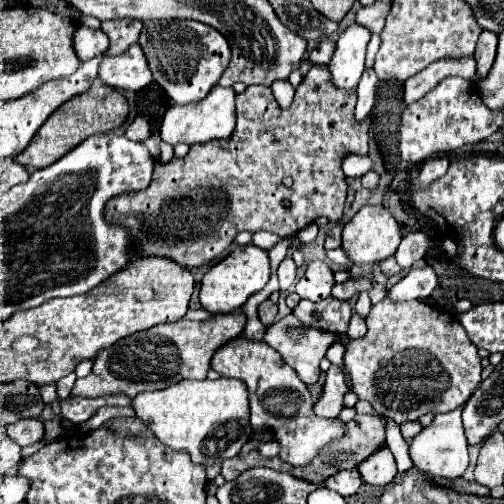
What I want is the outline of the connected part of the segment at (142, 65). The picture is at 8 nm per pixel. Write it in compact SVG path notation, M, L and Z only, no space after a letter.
M131 44L129 50L123 52L121 56L103 60L99 78L117 90L131 90L131 92L149 86L153 80L139 44Z

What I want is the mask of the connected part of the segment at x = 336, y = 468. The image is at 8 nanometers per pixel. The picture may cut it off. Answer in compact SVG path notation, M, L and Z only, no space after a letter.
M357 414L351 422L345 424L345 436L339 440L333 440L331 444L325 444L307 466L291 466L291 464L281 462L279 466L273 466L273 468L289 472L297 478L309 480L311 484L323 484L325 478L337 474L341 470L357 468L363 460L367 460L371 454L375 454L379 448L383 448L385 446L385 428L387 428L387 422L379 414Z

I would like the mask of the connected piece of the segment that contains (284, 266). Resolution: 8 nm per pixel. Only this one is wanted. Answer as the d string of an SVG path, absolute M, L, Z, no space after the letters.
M287 256L281 264L279 264L279 268L277 268L277 276L279 276L279 286L281 286L281 290L283 292L287 292L291 286L293 286L293 282L295 282L295 274L297 272L297 266L295 266L295 262L293 262L293 258L291 256Z

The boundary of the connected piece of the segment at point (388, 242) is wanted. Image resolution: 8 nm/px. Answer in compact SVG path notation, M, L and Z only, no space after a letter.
M365 206L343 226L343 244L341 244L341 248L345 250L347 258L355 266L363 266L363 264L379 264L385 258L393 256L397 252L399 242L401 242L399 224L389 214L389 210L383 208L383 206Z

